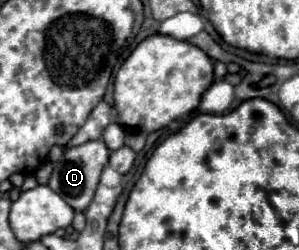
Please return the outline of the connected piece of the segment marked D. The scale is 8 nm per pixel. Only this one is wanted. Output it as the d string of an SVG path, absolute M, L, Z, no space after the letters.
M102 139L88 141L78 147L70 147L66 149L64 157L58 163L54 163L54 171L48 181L48 187L56 191L74 211L84 211L94 197L94 191L100 183L100 173L106 167L106 163L108 163L108 147L104 145Z

